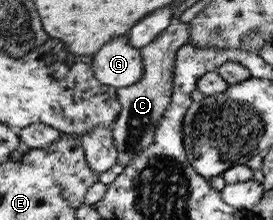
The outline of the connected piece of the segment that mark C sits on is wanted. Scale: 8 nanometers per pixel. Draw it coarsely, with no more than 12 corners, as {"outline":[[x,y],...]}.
{"outline":[[189,23],[140,49],[138,83],[116,88],[117,163],[153,144],[172,102],[177,51]]}

